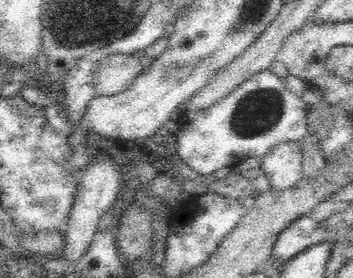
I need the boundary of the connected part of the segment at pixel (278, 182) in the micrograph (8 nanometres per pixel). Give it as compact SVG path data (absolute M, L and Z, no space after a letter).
M282 142L263 156L261 172L269 178L272 190L286 190L303 177L302 161L300 144Z

